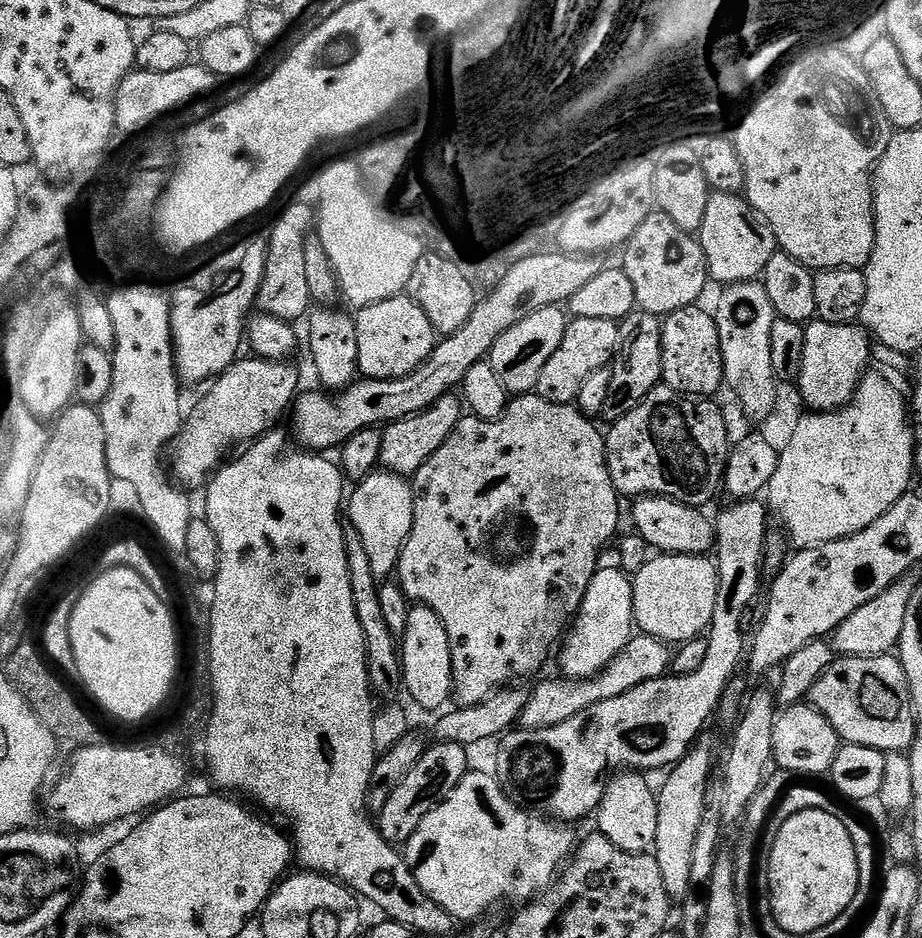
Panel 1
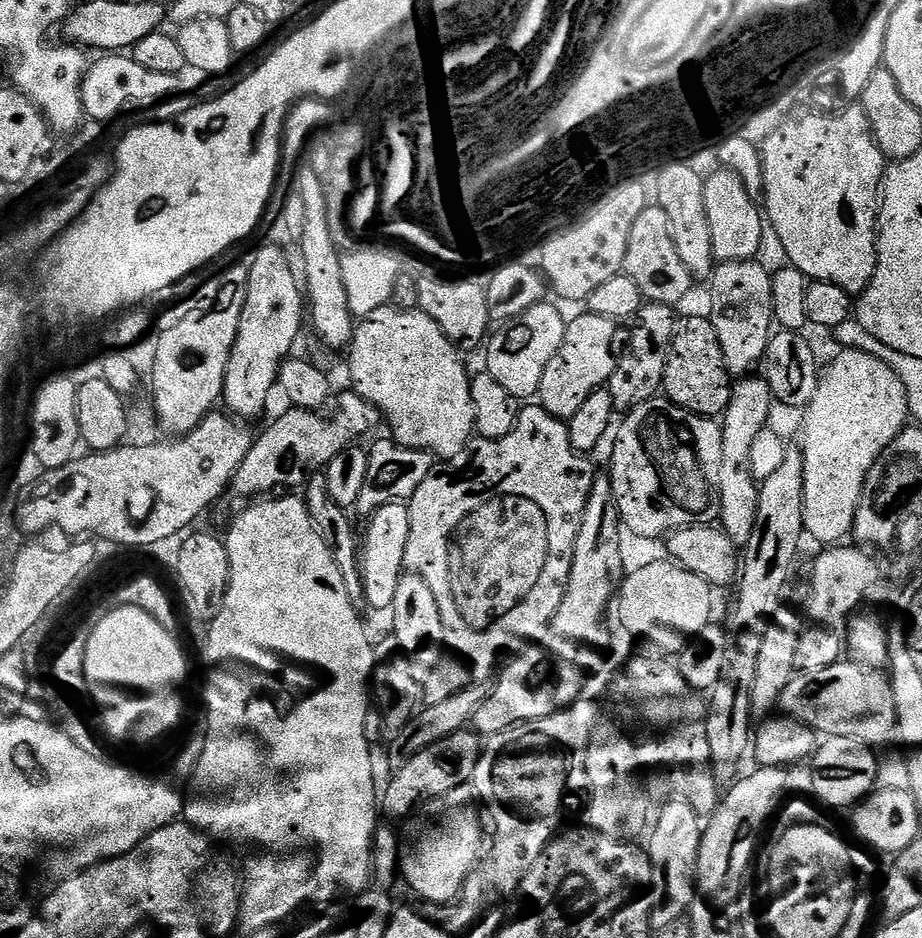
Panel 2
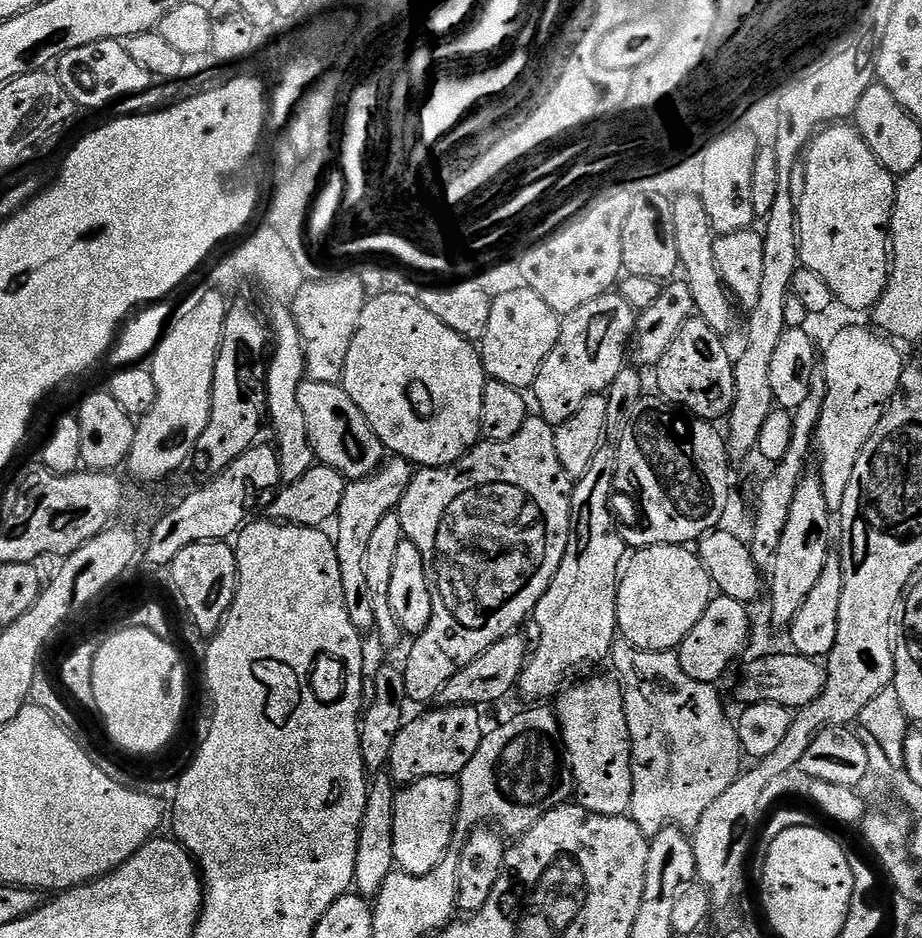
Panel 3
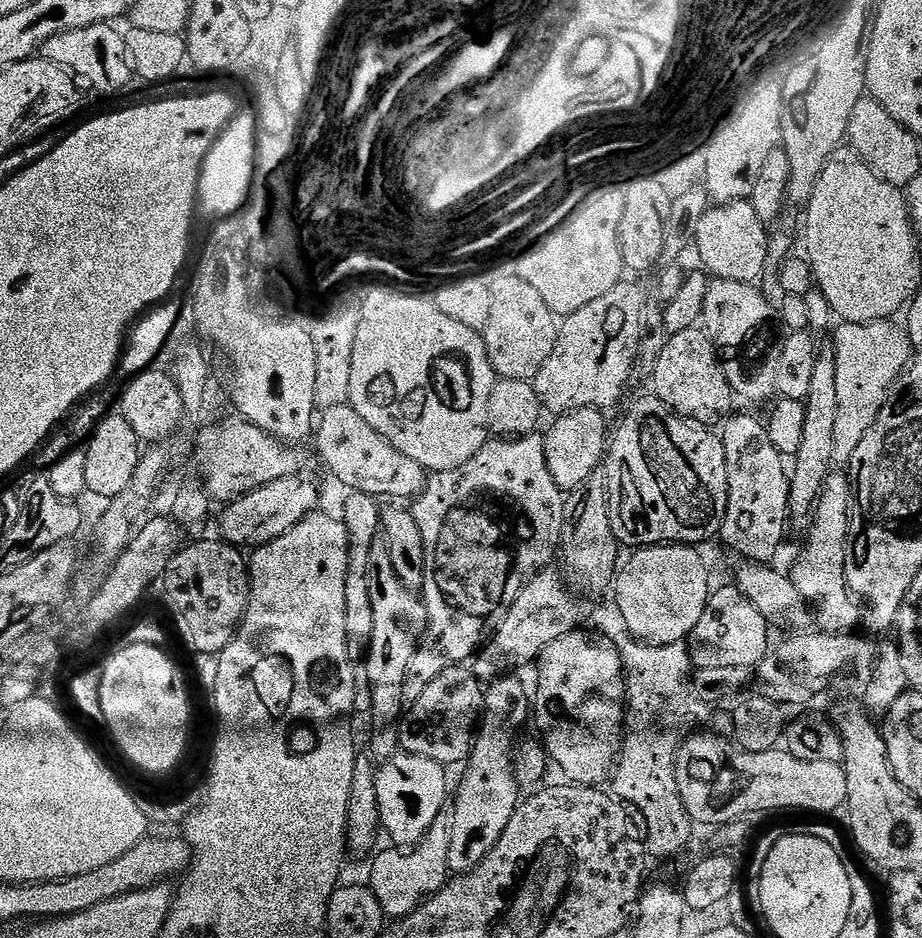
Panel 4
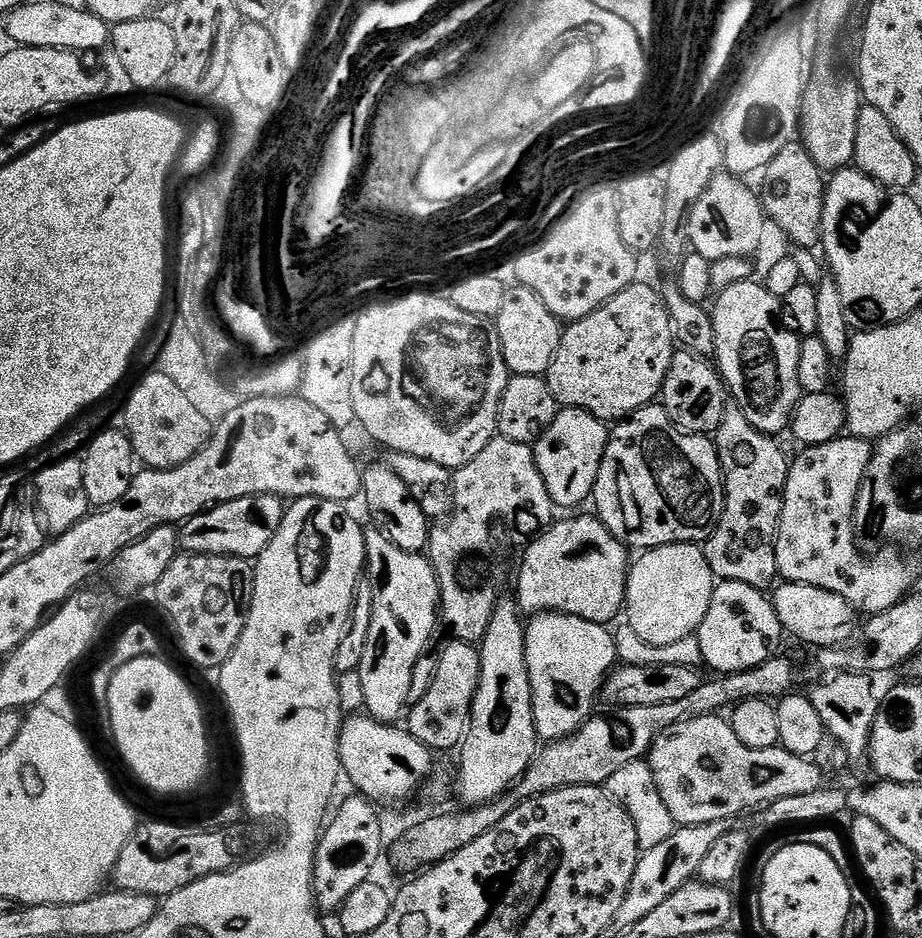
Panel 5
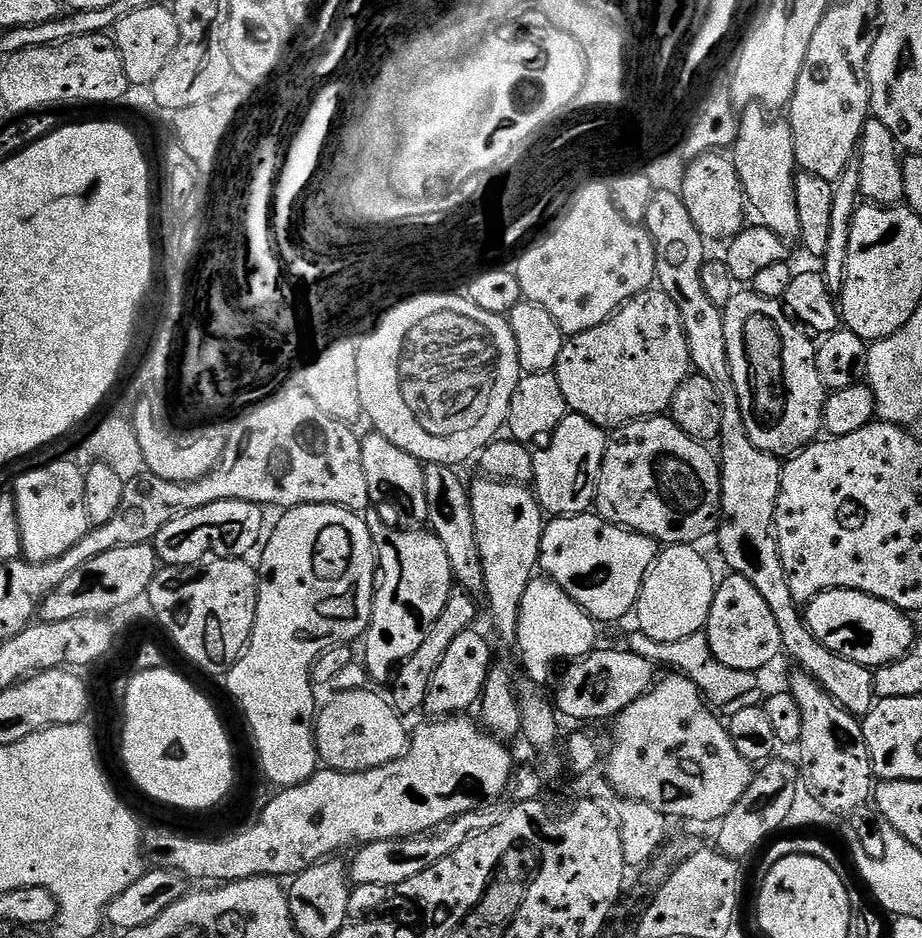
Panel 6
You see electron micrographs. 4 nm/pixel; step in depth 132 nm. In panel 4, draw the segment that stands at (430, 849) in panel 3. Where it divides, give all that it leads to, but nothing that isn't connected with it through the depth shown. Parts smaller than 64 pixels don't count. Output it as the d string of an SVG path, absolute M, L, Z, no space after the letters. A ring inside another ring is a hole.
M399 754L376 773L378 786L378 806L380 823L393 845L408 850L420 843L434 826L434 818L446 807L450 800L448 776L445 765L430 758Z

